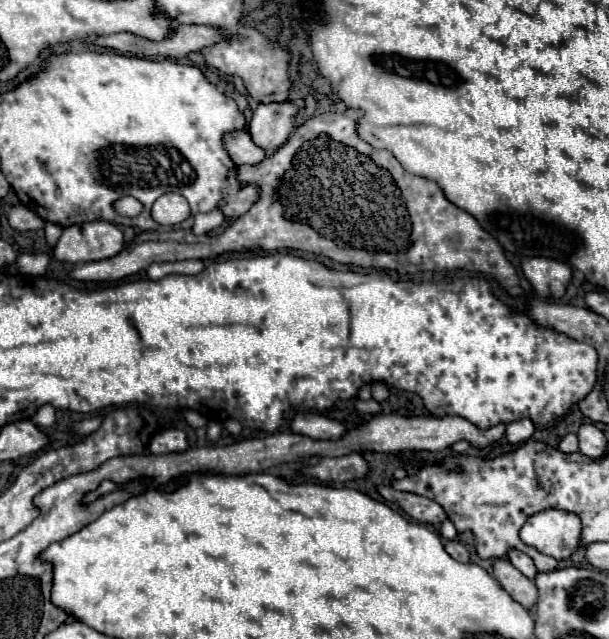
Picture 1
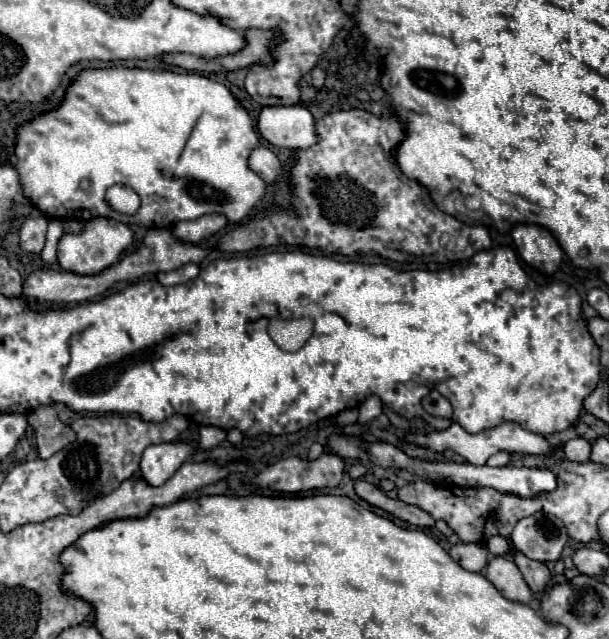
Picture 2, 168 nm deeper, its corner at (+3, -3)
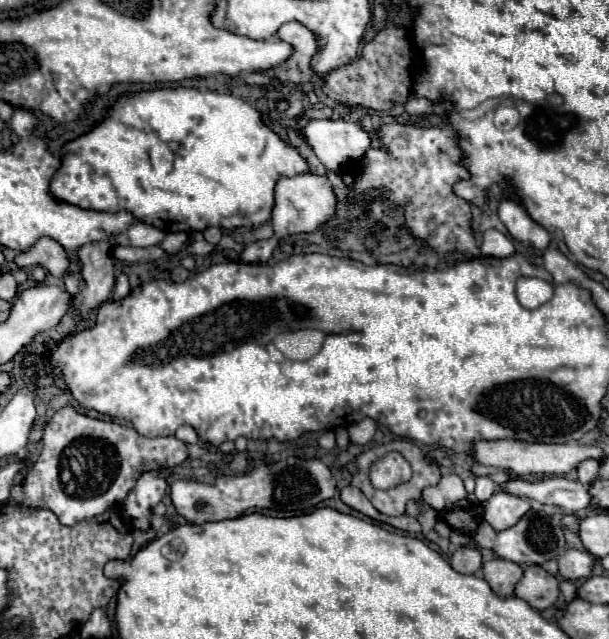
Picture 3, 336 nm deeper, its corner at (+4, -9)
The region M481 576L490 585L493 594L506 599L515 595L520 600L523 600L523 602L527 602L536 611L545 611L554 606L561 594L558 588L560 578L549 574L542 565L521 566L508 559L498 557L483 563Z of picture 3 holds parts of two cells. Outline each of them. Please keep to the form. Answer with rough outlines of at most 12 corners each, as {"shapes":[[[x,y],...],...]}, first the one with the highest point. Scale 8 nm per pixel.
{"shapes":[[[498,557],[483,563],[481,576],[493,594],[507,599],[524,566]],[[524,566],[515,596],[536,611],[558,601],[560,578]]]}

